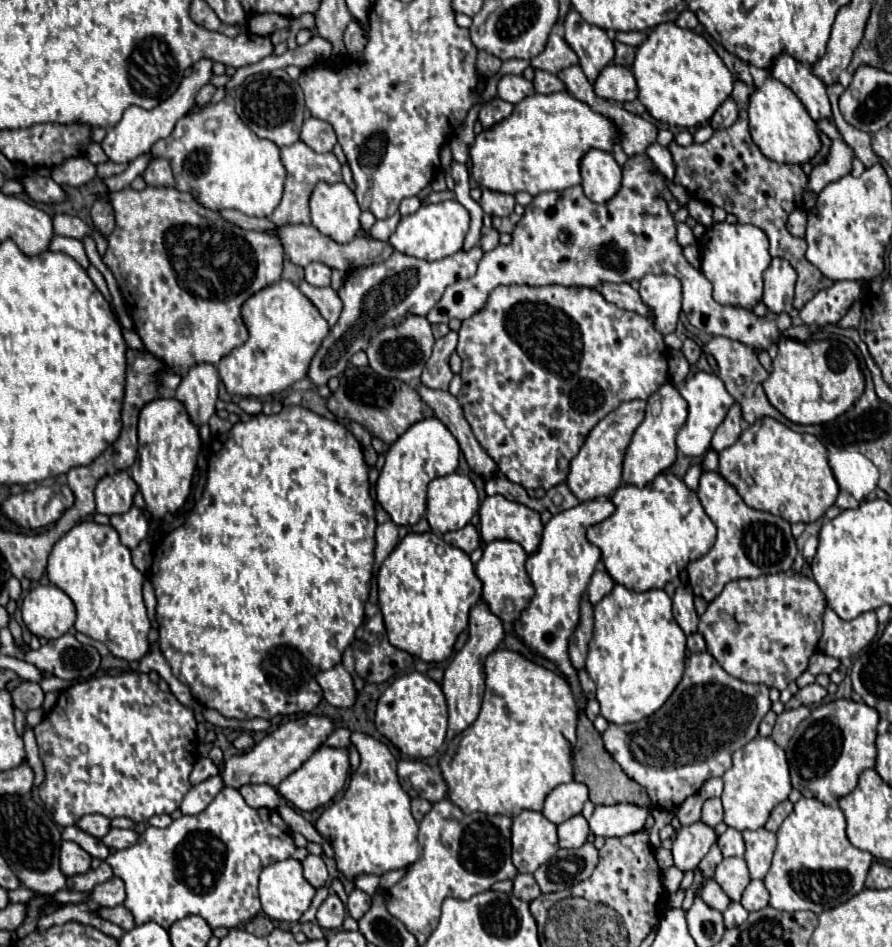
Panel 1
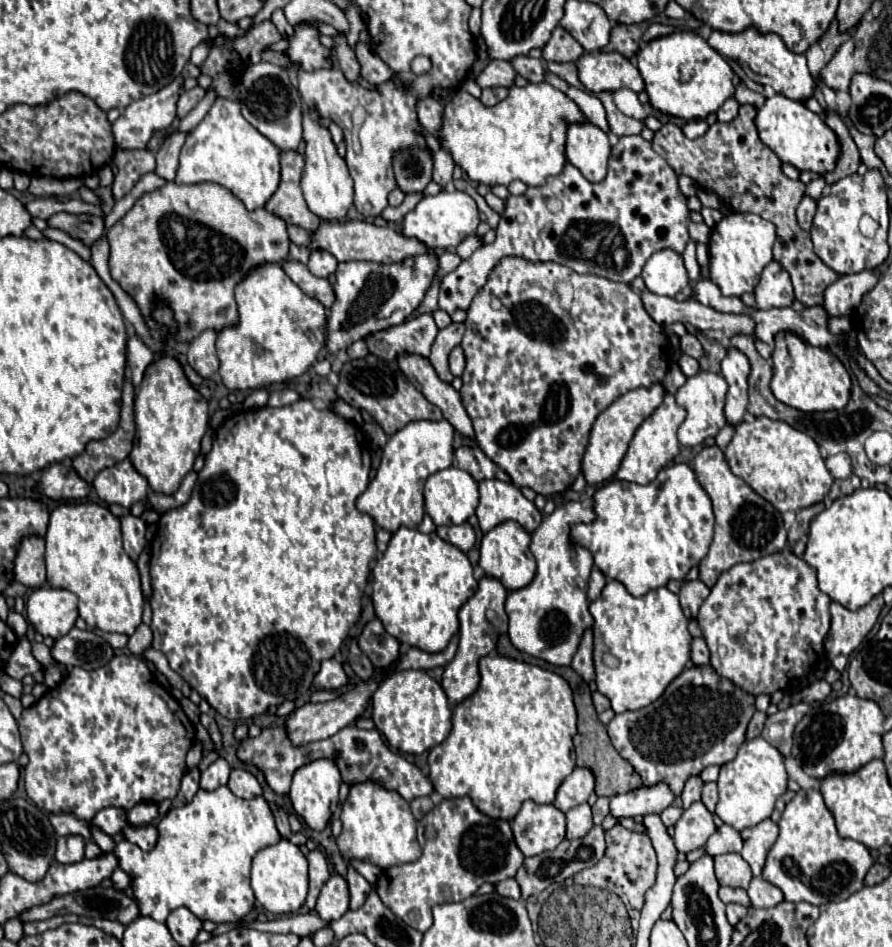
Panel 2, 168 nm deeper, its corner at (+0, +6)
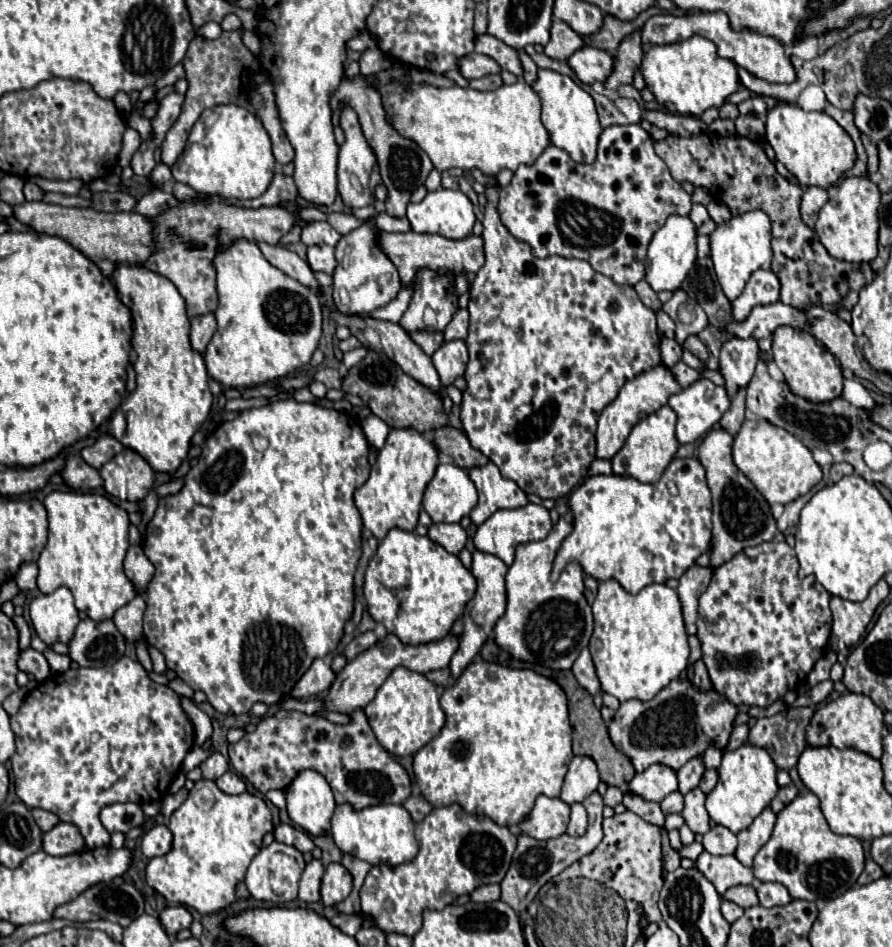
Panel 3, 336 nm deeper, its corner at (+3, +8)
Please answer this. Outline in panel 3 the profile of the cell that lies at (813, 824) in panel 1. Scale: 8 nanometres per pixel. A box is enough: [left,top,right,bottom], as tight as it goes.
[753,790,863,902]

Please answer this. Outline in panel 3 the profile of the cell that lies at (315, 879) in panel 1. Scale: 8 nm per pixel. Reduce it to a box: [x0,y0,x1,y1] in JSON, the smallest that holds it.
[299,860,323,902]

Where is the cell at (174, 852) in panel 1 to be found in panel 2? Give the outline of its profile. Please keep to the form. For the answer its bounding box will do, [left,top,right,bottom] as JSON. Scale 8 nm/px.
[112,786,282,924]

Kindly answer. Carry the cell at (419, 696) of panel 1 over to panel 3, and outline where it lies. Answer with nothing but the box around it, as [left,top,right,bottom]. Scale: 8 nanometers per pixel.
[363,668,445,756]

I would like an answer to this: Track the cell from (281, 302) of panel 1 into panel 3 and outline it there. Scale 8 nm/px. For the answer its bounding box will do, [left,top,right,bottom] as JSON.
[203,238,321,388]

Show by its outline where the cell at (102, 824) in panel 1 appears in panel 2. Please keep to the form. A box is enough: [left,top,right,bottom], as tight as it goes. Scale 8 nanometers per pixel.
[90,808,128,836]

